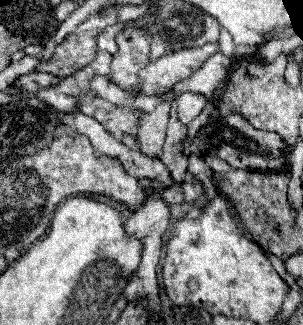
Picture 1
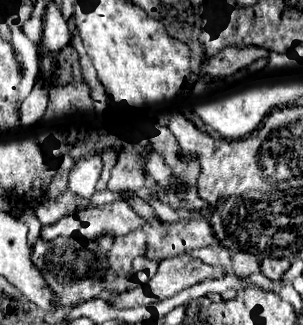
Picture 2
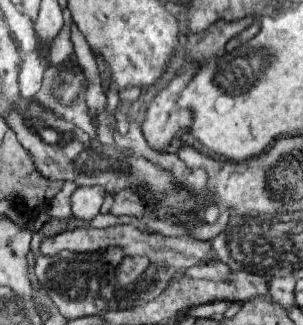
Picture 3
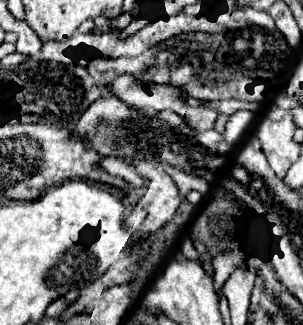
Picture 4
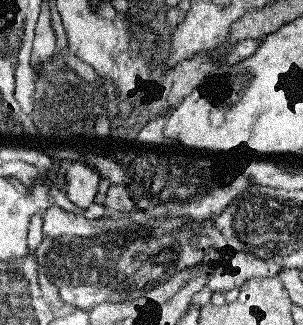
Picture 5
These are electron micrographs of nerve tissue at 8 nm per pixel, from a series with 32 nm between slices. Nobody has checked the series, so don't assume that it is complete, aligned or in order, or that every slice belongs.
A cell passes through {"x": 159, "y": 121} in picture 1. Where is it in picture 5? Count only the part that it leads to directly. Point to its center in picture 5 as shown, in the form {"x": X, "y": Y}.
{"x": 117, "y": 200}

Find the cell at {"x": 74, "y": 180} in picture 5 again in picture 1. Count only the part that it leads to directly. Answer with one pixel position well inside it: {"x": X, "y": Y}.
{"x": 189, "y": 105}

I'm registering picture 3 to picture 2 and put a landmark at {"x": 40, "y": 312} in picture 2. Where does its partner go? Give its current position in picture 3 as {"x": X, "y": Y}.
{"x": 42, "y": 322}

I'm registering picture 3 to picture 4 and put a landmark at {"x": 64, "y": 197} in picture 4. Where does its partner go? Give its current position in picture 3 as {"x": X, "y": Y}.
{"x": 248, "y": 142}

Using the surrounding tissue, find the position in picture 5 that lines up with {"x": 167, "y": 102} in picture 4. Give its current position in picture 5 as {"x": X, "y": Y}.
{"x": 147, "y": 228}

